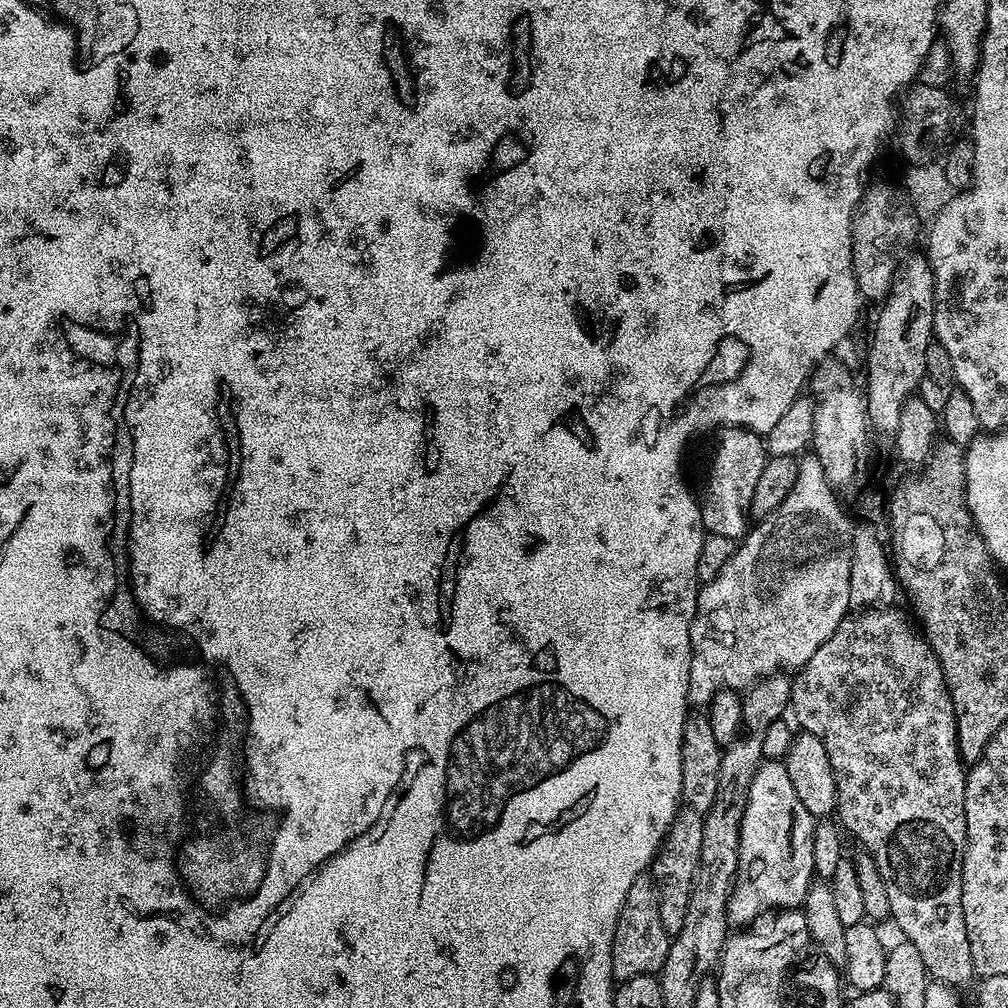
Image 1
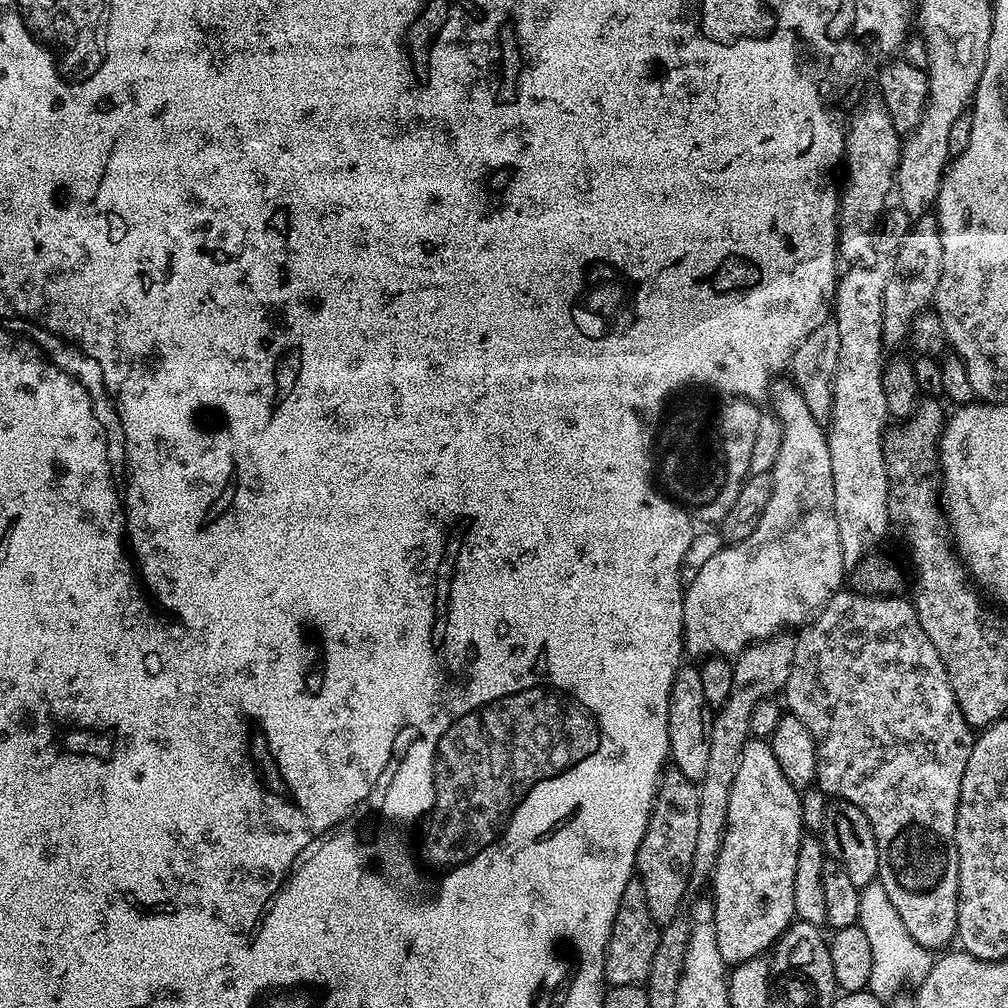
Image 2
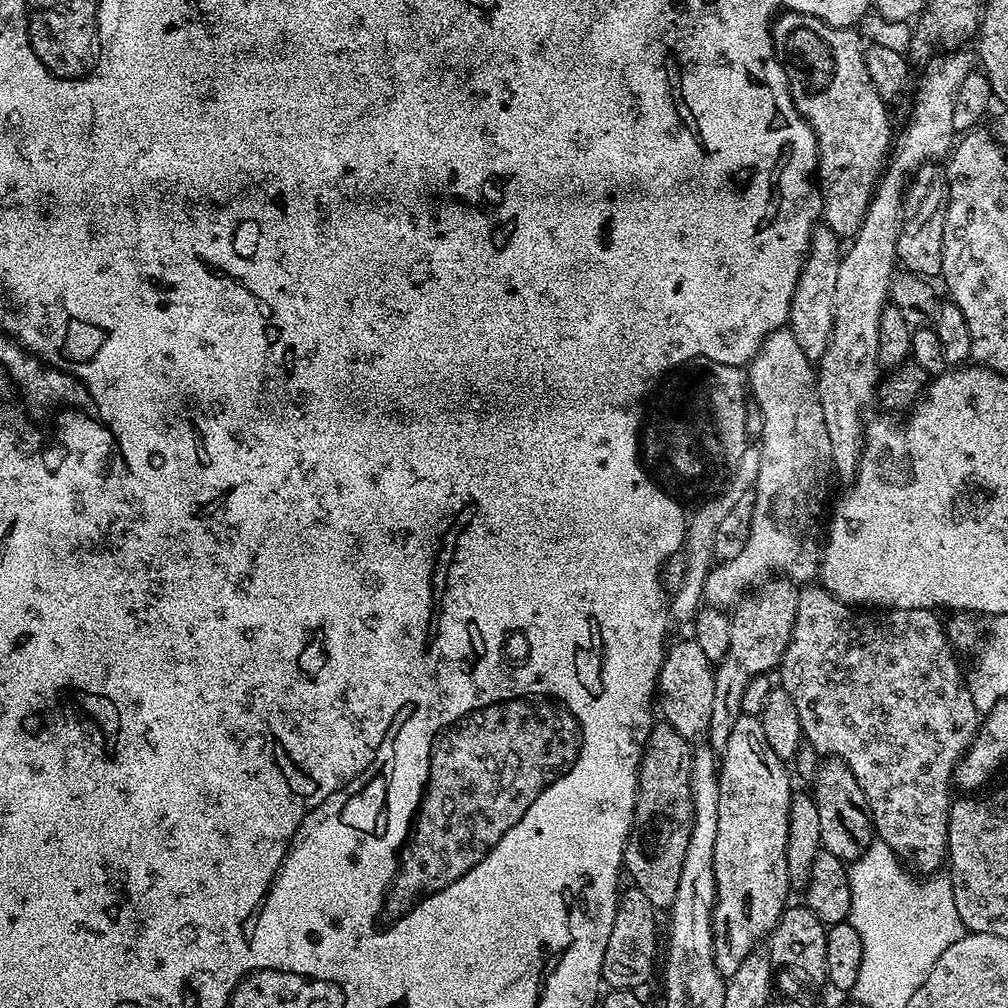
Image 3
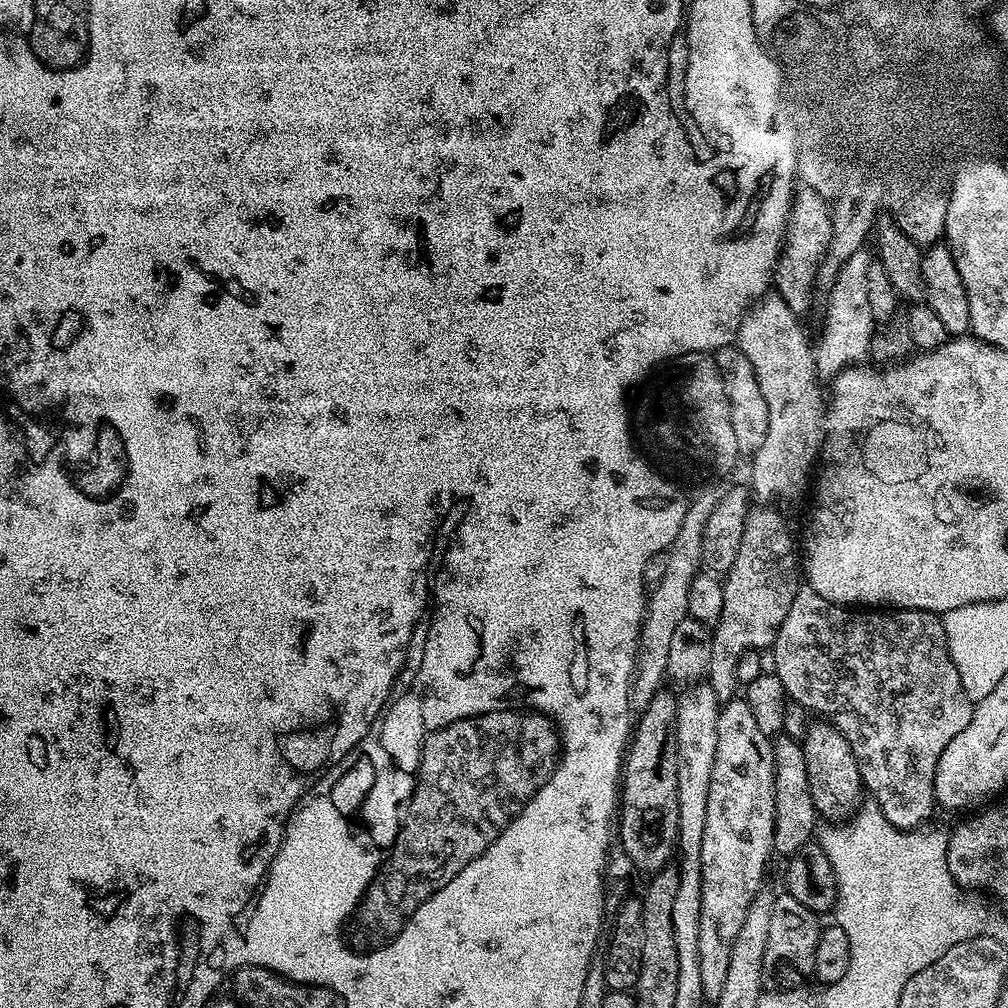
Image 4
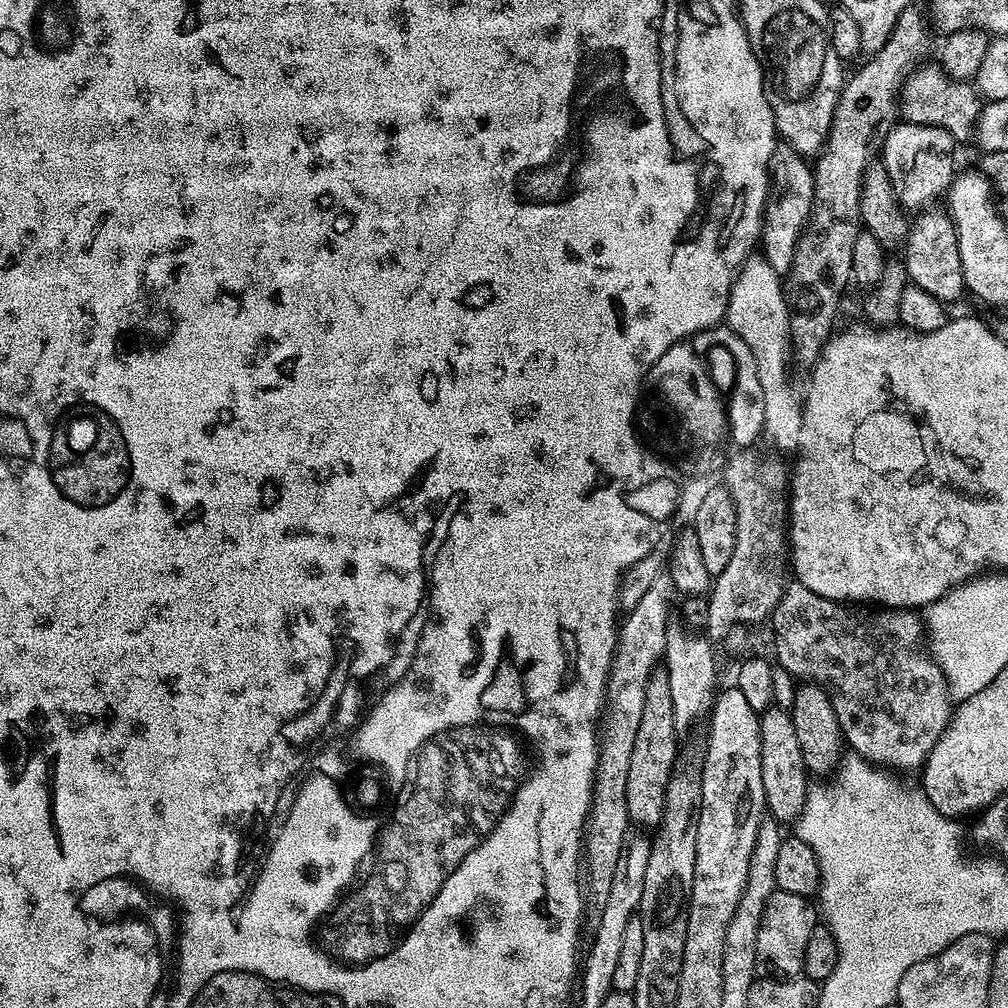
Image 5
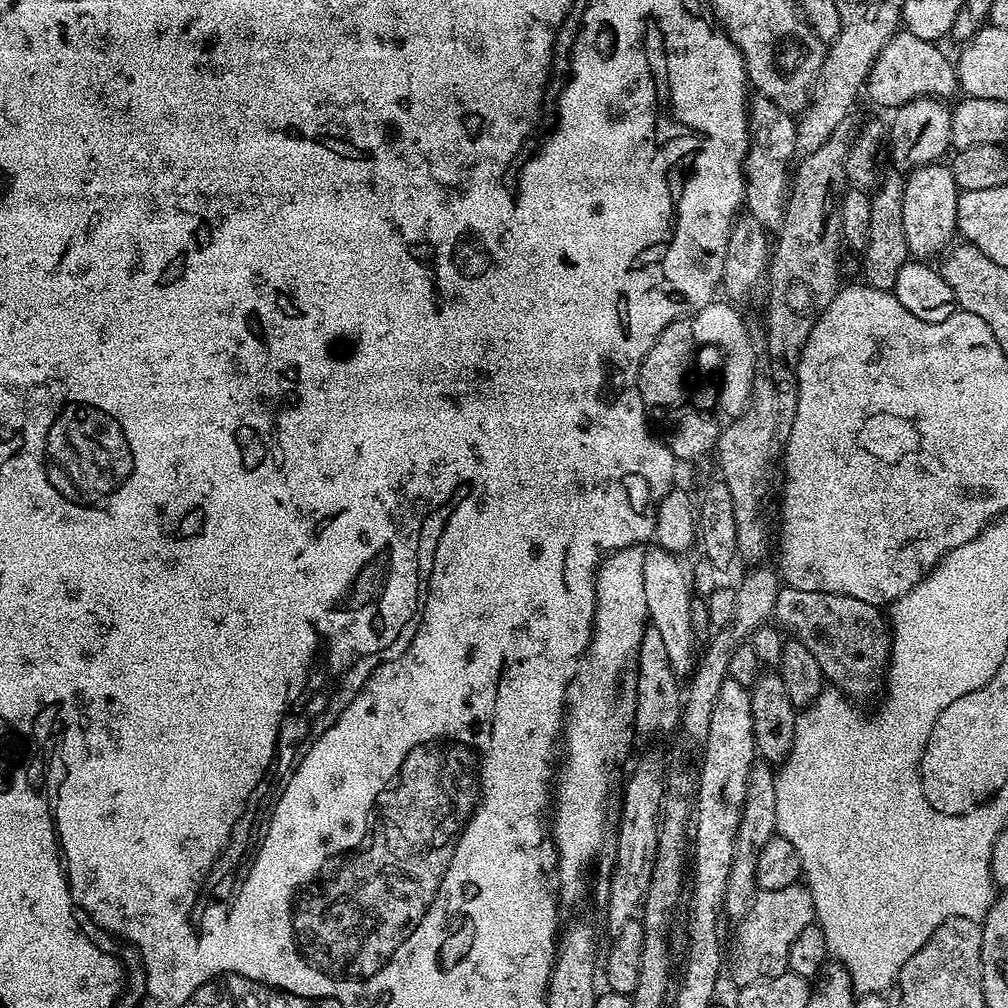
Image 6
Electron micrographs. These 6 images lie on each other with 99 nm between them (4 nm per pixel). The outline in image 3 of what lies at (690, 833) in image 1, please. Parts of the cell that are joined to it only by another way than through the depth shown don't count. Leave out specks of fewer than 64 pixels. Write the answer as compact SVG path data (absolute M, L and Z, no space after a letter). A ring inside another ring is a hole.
M665 722L653 723L640 754L636 805L624 847L623 871L658 910L672 907L674 893L678 890L678 874L682 872L682 861L686 858L686 842L690 842L692 787L688 781L689 771L689 741L676 732L674 726Z

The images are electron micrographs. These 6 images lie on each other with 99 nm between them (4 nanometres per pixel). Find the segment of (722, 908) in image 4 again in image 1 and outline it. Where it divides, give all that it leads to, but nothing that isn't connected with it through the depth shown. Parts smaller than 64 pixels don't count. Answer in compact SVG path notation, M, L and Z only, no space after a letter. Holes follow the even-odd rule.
M764 760L760 765L760 769L754 774L754 778L750 782L750 790L746 798L746 810L742 814L742 826L740 827L740 841L738 842L738 868L736 870L736 882L732 886L732 893L728 899L728 922L732 926L747 926L753 924L759 916L765 915L777 910L785 908L800 908L804 903L808 888L814 879L814 836L817 821L810 814L810 810L806 810L806 806L802 806L802 802L798 799L798 794L794 790L794 785L790 782L790 774L786 774L783 763L778 760Z

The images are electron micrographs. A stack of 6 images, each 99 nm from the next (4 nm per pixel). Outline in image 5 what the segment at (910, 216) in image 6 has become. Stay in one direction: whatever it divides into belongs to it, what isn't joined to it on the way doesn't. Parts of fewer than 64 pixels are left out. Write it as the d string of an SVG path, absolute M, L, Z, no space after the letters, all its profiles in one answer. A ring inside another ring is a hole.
M924 210L919 213L917 220L911 221L908 238L903 245L902 259L906 270L908 271L908 279L911 283L916 284L919 288L926 290L928 294L934 294L936 298L945 302L956 300L960 295L965 295L964 287L964 271L962 270L962 254L958 254L958 234L956 233L956 223L952 220L951 215L947 211L928 212L932 210Z

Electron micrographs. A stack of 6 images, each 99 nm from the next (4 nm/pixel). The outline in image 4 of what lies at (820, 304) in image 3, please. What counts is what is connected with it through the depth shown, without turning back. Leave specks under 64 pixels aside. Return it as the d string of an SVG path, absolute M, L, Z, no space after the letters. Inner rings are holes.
M803 186L795 189L788 225L784 227L784 243L780 245L780 257L776 260L774 290L790 306L797 318L812 308L812 287L817 287L820 266L828 254L832 237L832 213L829 201Z

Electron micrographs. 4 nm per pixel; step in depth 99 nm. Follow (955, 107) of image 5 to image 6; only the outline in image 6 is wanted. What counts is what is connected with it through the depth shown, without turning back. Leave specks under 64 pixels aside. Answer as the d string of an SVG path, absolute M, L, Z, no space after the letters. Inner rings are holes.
M897 31L888 39L886 46L882 46L874 62L868 76L866 96L880 108L895 110L923 96L949 98L957 95L956 65L951 59L948 61L947 54L940 47L939 43L918 38L913 32Z

